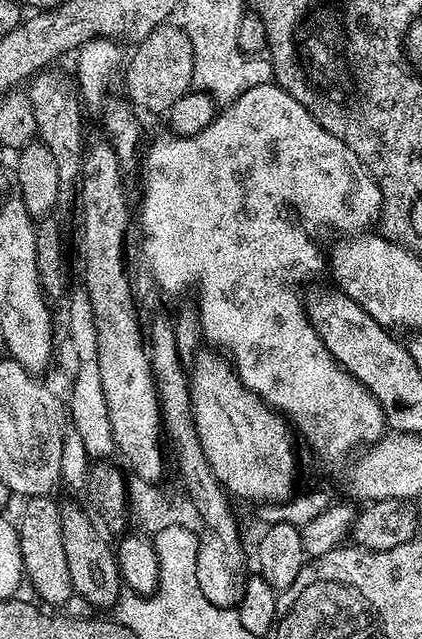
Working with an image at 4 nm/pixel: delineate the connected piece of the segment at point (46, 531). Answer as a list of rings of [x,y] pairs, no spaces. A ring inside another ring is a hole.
[[[35,496],[27,499],[24,513],[18,519],[20,529],[20,562],[24,566],[27,583],[32,583],[36,591],[35,599],[41,605],[64,604],[73,599],[69,567],[66,562],[65,547],[62,546],[60,529],[60,507],[50,496]],[[44,603],[44,604],[43,604]]]

